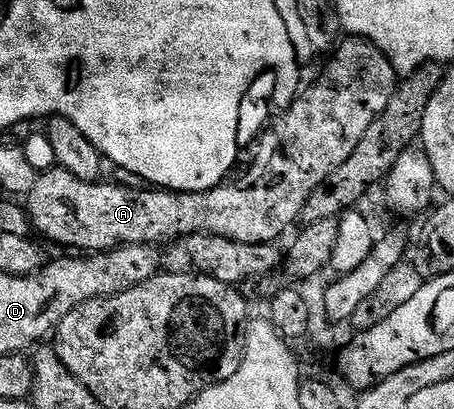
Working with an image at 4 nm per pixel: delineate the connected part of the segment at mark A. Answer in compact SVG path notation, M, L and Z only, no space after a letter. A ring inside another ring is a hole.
M359 35L345 41L346 38L329 54L330 62L315 79L314 86L303 88L290 108L277 118L279 121L259 139L254 158L243 173L235 172L216 187L199 193L175 193L157 187L138 190L129 189L126 185L105 185L102 179L78 179L72 171L61 167L48 169L36 179L36 187L32 187L24 201L31 226L39 233L37 236L47 237L58 245L67 245L70 248L67 250L89 251L91 254L105 253L117 245L162 247L165 241L174 241L177 237L185 239L194 233L211 233L240 243L268 245L277 242L277 237L284 236L294 224L299 224L312 191L326 184L336 167L342 166L348 155L360 147L360 139L364 139L368 127L372 127L384 107L388 107L388 99L392 99L394 90L398 88L399 74L394 74L394 65L386 58L389 56L376 48L373 40Z

